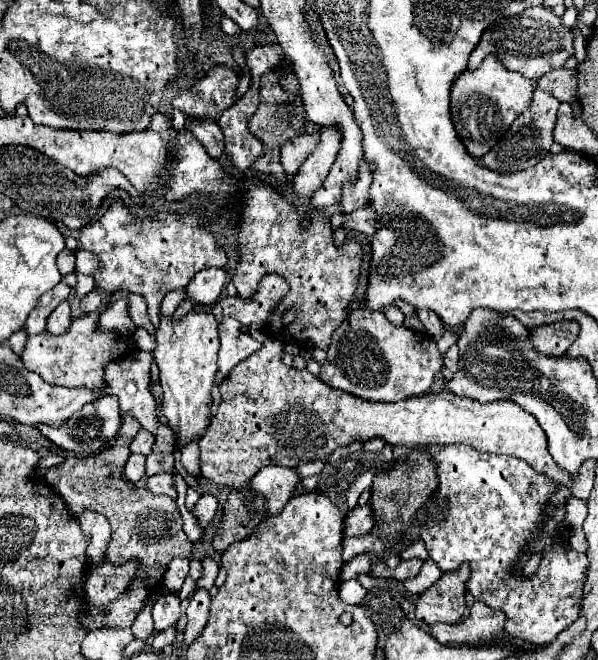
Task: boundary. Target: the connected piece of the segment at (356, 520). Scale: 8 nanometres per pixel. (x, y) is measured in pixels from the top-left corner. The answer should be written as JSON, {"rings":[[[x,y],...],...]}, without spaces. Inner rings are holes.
{"rings":[[[370,504],[354,508],[344,522],[344,534],[348,536],[358,536],[360,532],[370,532],[376,526],[374,522],[374,510]]]}

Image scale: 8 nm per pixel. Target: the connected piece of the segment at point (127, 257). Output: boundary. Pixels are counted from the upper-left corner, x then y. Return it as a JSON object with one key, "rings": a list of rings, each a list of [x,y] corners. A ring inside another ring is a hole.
{"rings":[[[112,204],[94,226],[82,228],[80,244],[98,256],[98,270],[94,274],[96,286],[104,292],[126,290],[144,296],[154,326],[160,322],[160,302],[168,292],[188,286],[202,268],[224,268],[228,262],[214,236],[206,234],[202,216],[188,214],[184,222],[180,222],[180,216],[174,212],[162,214],[160,218],[138,218],[122,204]]]}

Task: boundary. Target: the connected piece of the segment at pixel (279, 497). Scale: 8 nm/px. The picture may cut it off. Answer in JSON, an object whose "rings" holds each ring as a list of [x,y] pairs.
{"rings":[[[286,466],[262,468],[250,482],[252,492],[264,496],[270,514],[280,512],[280,508],[284,508],[284,504],[290,500],[298,486],[300,486],[298,470]]]}

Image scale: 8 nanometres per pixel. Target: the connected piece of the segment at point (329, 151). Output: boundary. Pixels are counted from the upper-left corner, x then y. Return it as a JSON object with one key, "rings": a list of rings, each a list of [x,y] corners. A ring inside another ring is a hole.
{"rings":[[[320,126],[320,142],[316,144],[316,150],[306,158],[306,162],[294,176],[294,190],[298,192],[298,196],[312,196],[314,190],[320,188],[340,152],[340,142],[340,126]]]}

